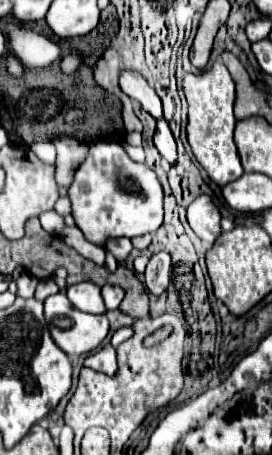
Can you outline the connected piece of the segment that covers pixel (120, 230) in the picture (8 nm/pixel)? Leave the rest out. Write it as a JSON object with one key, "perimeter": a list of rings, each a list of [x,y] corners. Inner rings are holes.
{"perimeter":[[[95,143],[87,159],[75,171],[69,187],[71,215],[87,241],[97,247],[113,237],[137,237],[155,233],[163,223],[163,189],[157,175],[143,163],[135,163],[117,143]]]}

